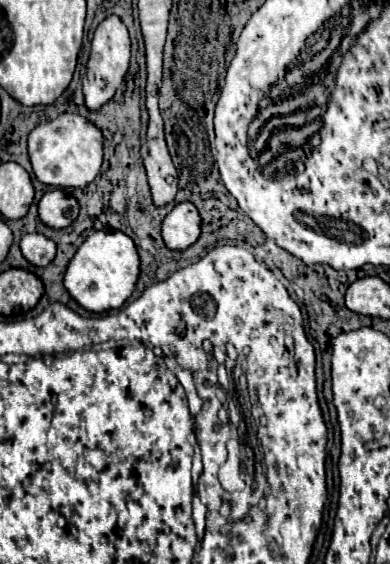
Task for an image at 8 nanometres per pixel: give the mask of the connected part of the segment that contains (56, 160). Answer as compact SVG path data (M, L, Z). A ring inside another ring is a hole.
M60 114L58 118L38 124L28 136L28 156L36 178L46 186L84 188L102 166L102 132L80 114Z

